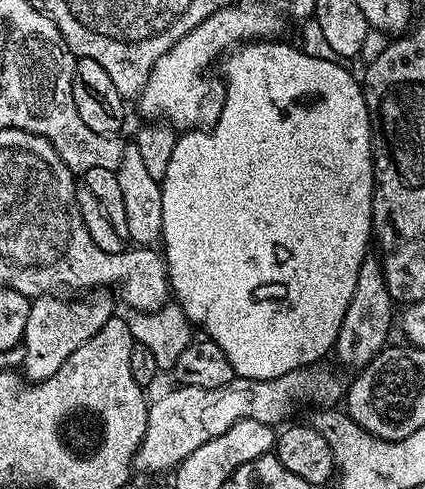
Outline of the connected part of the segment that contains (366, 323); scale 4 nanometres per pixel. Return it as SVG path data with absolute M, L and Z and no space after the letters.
M365 258L358 269L358 277L354 281L354 293L350 297L350 305L346 305L346 317L342 317L342 325L336 338L334 356L336 355L337 361L341 363L339 364L341 368L364 367L372 362L377 353L384 350L389 342L388 330L394 327L392 307L394 308L394 301L390 297L390 289L386 289L384 266L375 258Z

